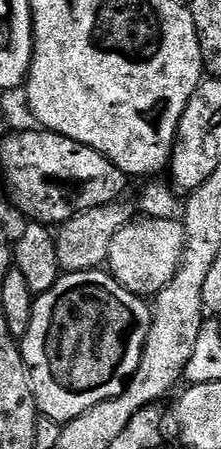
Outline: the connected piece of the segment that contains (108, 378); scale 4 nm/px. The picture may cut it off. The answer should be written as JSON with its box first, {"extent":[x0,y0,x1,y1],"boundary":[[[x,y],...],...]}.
{"extent":[19,269,153,423],"boundary":[[[101,269],[64,274],[51,291],[40,294],[34,300],[31,327],[27,327],[27,335],[20,338],[19,348],[29,368],[29,382],[40,416],[62,423],[73,421],[91,411],[91,407],[107,399],[115,399],[124,391],[139,367],[153,322],[150,306],[145,305],[148,305],[146,298],[127,291],[127,287],[118,283],[112,273]]]}

